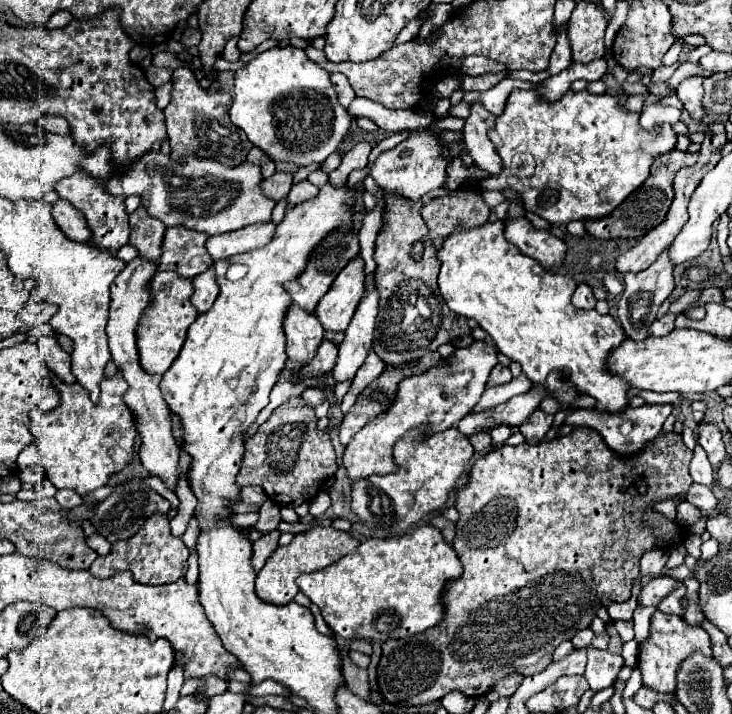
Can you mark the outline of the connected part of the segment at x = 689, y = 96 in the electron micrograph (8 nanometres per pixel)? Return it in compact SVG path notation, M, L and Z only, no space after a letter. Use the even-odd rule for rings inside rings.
M688 77L686 81L682 81L680 87L676 89L676 95L682 101L684 109L690 113L692 121L702 123L702 119L704 119L704 109L702 109L702 103L700 103L702 95L704 95L702 77Z

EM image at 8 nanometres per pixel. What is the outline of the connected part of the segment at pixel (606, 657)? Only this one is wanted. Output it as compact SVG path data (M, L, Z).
M588 649L588 665L584 677L590 683L592 691L602 691L612 685L612 673L618 673L622 667L622 657L612 655L600 649Z

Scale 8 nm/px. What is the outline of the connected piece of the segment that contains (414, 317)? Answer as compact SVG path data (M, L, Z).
M384 197L382 221L386 221L386 229L378 233L374 251L380 309L372 349L384 363L400 365L436 351L442 343L470 335L470 327L462 315L446 309L446 303L438 293L438 249L432 243L428 227L420 221L420 201Z

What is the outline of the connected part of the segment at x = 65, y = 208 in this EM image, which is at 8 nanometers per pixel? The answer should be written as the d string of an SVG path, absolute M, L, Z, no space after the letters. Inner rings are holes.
M60 199L52 207L52 217L58 223L58 227L62 229L62 233L66 233L66 237L70 237L74 241L82 241L82 243L90 241L92 231L88 229L84 213L80 209L76 209L74 205L70 205L68 201Z

